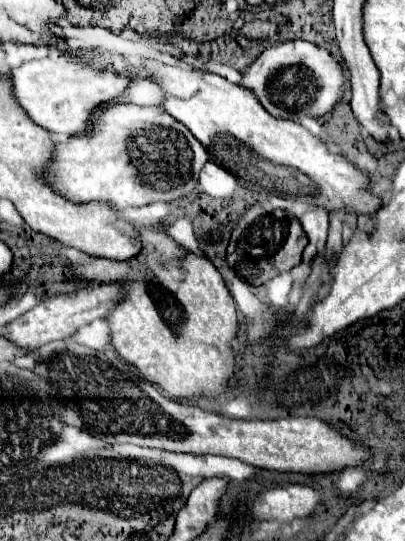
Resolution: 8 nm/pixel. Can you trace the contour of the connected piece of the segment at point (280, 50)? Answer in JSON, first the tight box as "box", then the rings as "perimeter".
{"box":[240,40,346,122],"perimeter":[[[292,40],[266,48],[244,72],[240,86],[248,88],[274,118],[296,122],[300,116],[318,118],[332,112],[346,90],[340,62],[326,48],[304,40]]]}

